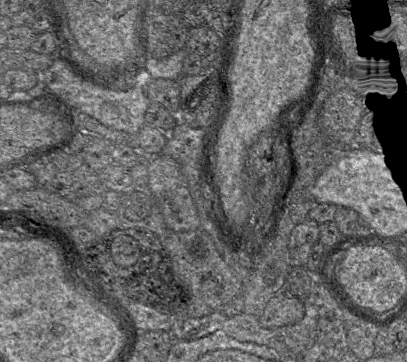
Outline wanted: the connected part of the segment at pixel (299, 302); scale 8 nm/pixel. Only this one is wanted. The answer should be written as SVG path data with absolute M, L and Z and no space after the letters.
M285 290L274 296L259 317L264 327L278 328L300 322L305 315L303 300Z

